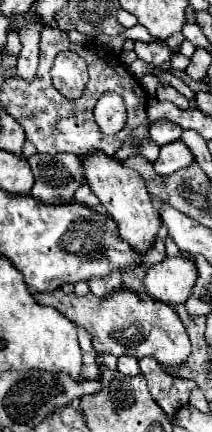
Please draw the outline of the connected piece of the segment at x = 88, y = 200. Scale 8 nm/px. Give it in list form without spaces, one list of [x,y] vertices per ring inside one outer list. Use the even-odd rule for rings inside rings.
[[[84,184],[84,186],[80,186],[80,190],[76,190],[76,196],[74,196],[78,202],[82,202],[82,204],[86,204],[86,206],[92,206],[92,208],[96,208],[98,212],[104,212],[104,208],[100,206],[100,200],[96,198],[96,194],[90,190],[90,186],[88,184]]]

